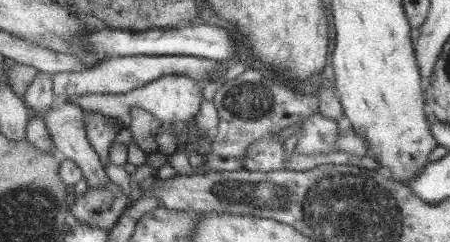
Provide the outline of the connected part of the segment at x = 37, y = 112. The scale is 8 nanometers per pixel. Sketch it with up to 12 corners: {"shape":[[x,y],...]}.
{"shape":[[37,73],[22,100],[42,119],[57,102],[52,76]]}

